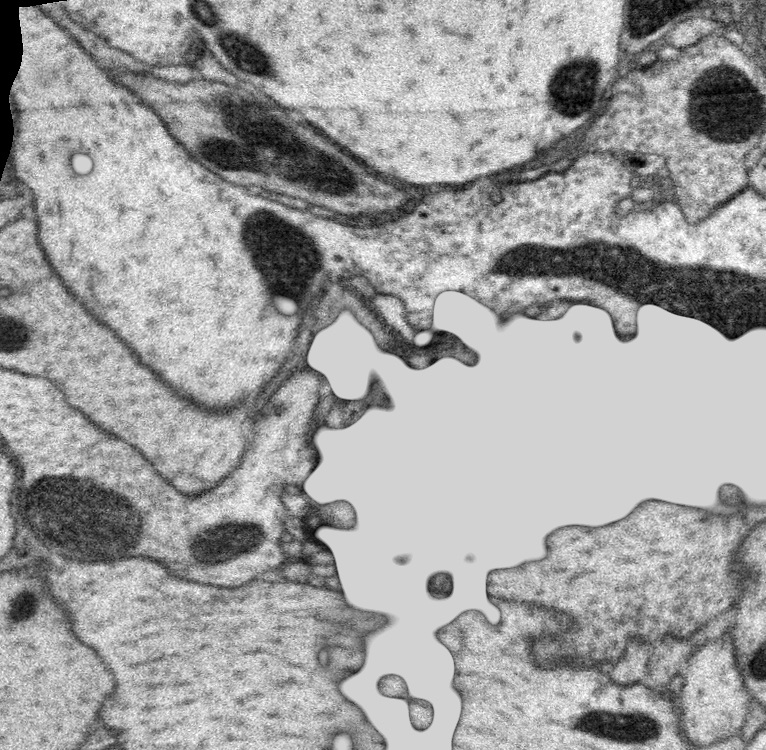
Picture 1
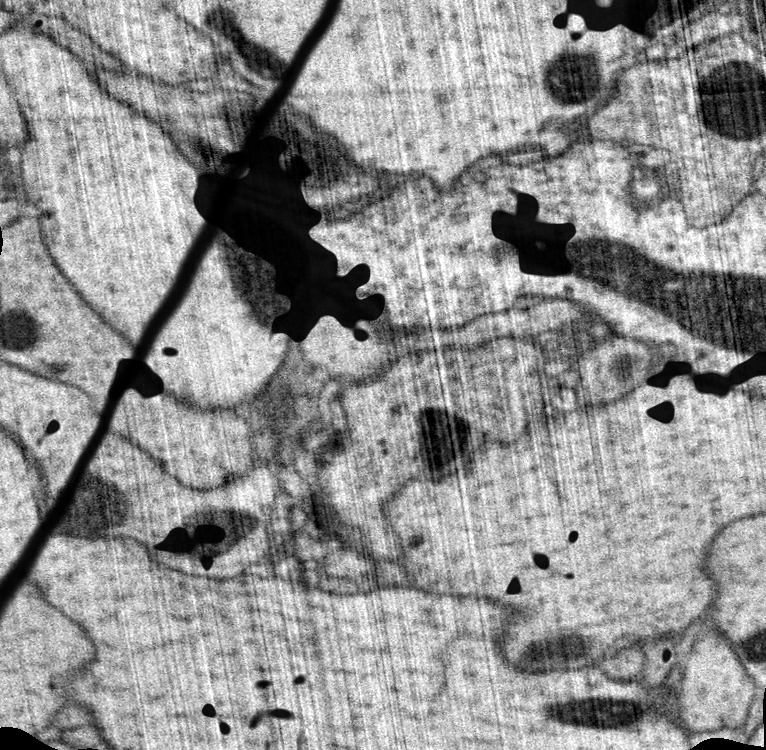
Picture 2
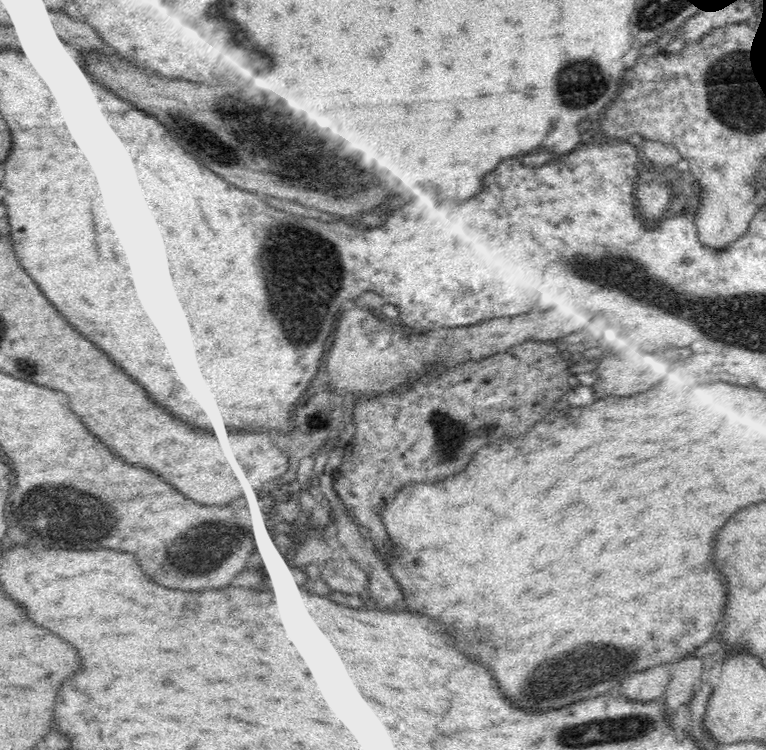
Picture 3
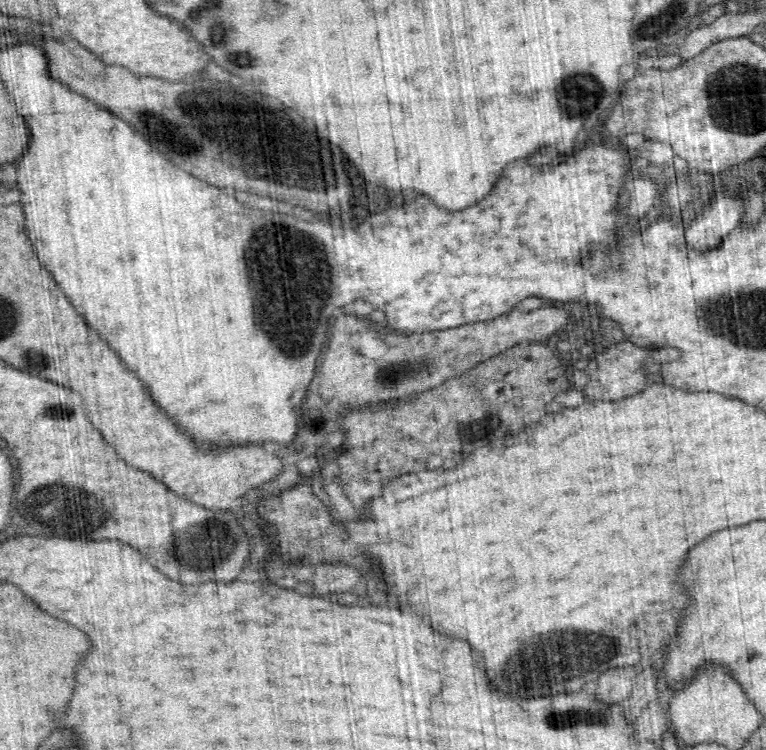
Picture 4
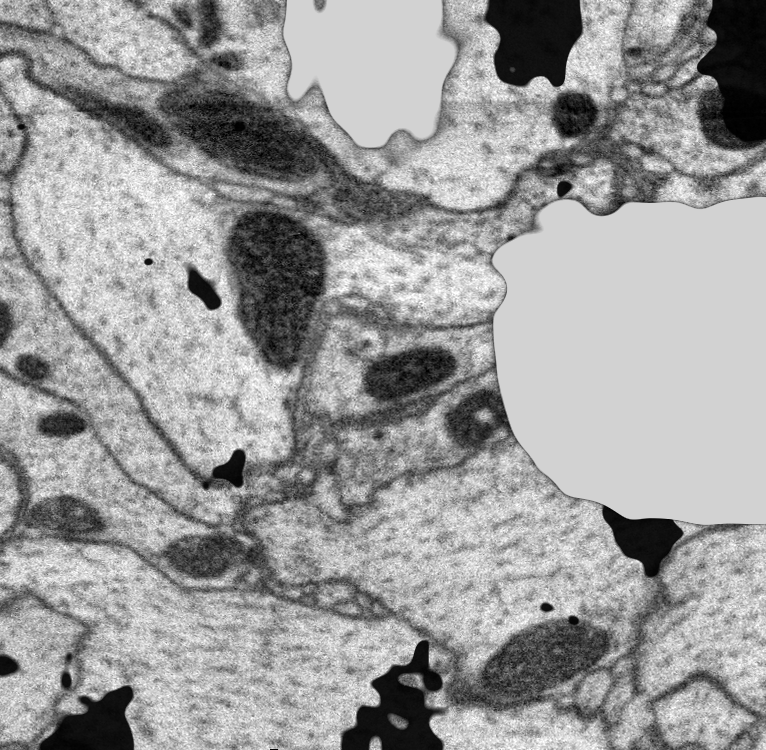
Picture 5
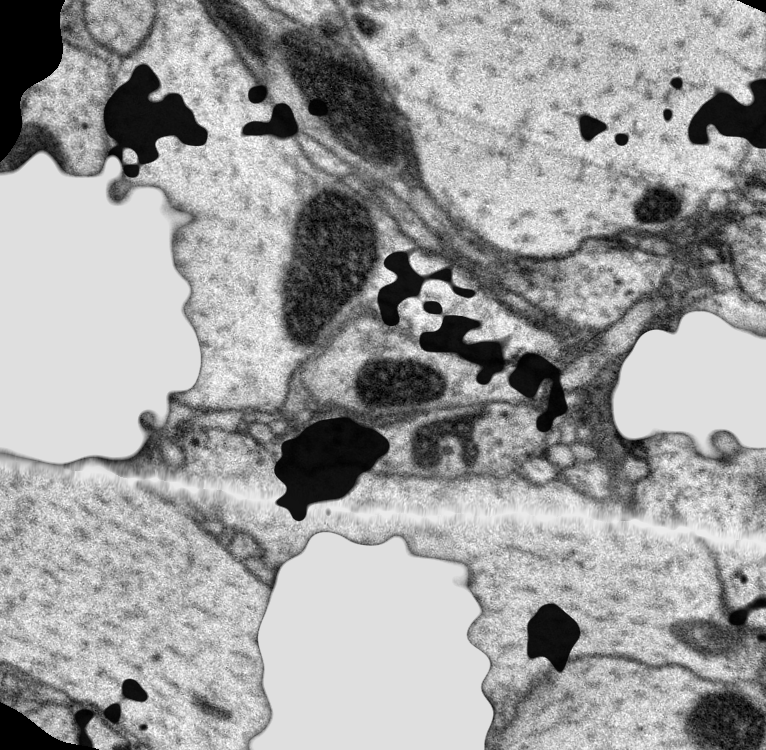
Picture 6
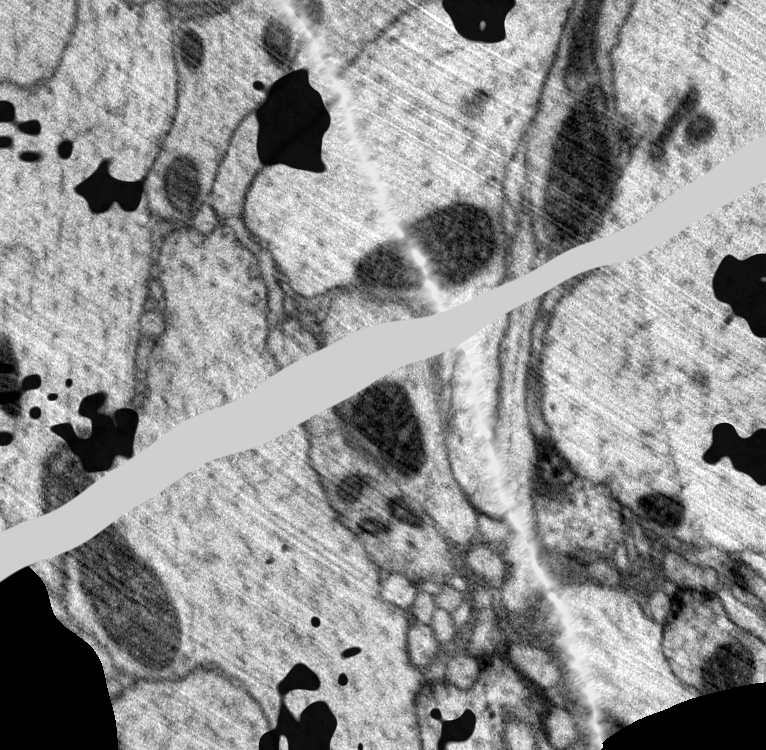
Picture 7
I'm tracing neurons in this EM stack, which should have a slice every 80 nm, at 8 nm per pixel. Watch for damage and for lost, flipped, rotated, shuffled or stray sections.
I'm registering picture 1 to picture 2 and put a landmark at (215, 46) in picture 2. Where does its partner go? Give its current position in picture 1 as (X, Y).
(195, 35)

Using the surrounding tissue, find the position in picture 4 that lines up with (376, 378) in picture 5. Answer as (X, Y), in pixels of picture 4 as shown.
(379, 378)

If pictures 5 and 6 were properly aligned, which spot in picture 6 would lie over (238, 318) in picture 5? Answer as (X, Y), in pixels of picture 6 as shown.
(278, 278)

